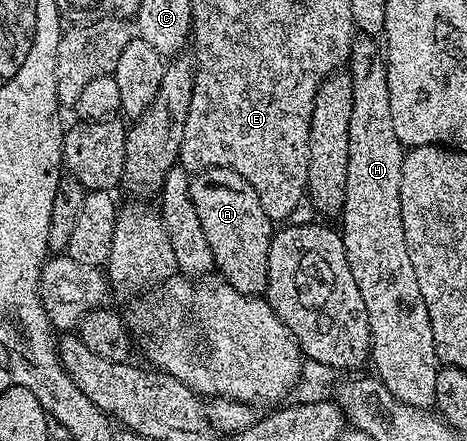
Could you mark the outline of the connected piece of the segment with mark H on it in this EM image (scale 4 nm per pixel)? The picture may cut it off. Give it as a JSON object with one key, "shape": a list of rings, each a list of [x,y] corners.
{"shape":[[[355,38],[351,42],[351,54],[349,57],[349,75],[353,82],[353,114],[349,118],[349,174],[345,178],[345,202],[341,213],[343,228],[341,235],[345,254],[349,262],[349,270],[353,270],[353,282],[357,282],[357,290],[361,290],[361,299],[365,302],[365,310],[369,318],[371,327],[371,355],[370,363],[375,363],[373,369],[374,375],[401,402],[405,402],[414,408],[423,408],[431,410],[435,408],[435,399],[437,398],[437,374],[441,367],[439,355],[435,352],[435,343],[433,342],[433,326],[429,322],[429,310],[425,310],[425,302],[421,298],[421,286],[417,286],[417,273],[413,270],[413,262],[409,258],[407,249],[407,239],[405,230],[401,222],[401,170],[403,169],[403,158],[405,155],[405,146],[397,138],[396,132],[393,131],[393,114],[389,110],[389,86],[387,85],[387,66],[382,55],[375,53],[372,41],[367,38]]]}

